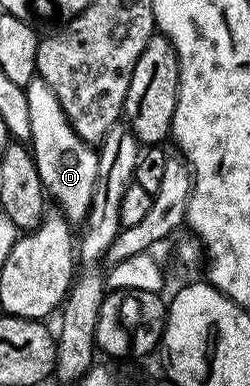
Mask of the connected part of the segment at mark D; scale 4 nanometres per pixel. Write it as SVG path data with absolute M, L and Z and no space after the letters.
M35 78L24 85L24 89L29 115L28 143L45 187L45 195L52 203L53 200L57 203L56 211L70 225L84 225L91 210L91 198L95 198L95 182L99 178L98 149L75 134L67 114L63 114L63 106L59 106L59 98L55 98L55 90L51 90L47 82Z

